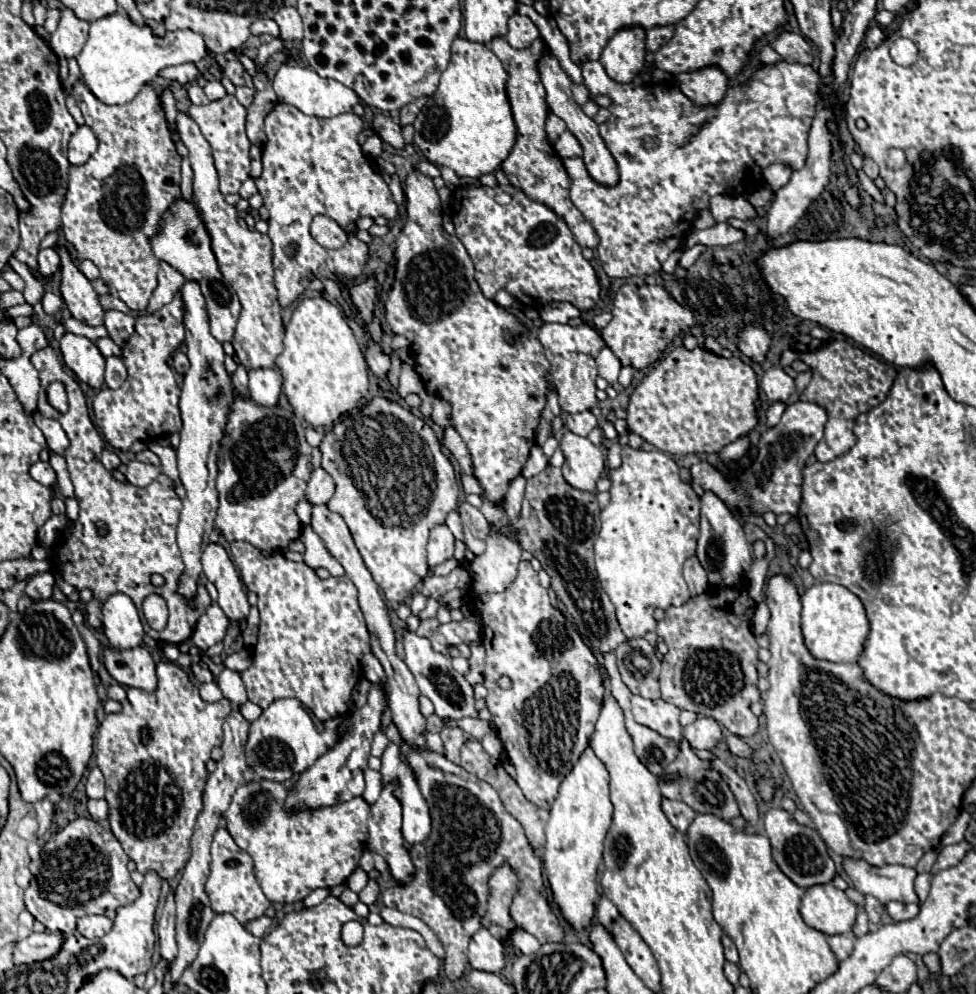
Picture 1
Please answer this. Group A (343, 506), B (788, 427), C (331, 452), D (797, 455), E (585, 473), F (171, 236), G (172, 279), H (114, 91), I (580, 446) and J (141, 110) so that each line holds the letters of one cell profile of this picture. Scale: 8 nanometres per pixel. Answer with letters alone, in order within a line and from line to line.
A C
B D
E I
F
G
H
J

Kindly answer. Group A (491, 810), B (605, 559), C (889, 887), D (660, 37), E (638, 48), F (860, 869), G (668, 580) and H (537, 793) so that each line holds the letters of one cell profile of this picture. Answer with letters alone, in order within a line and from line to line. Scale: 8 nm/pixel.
A
B G
C F
D
E
H

